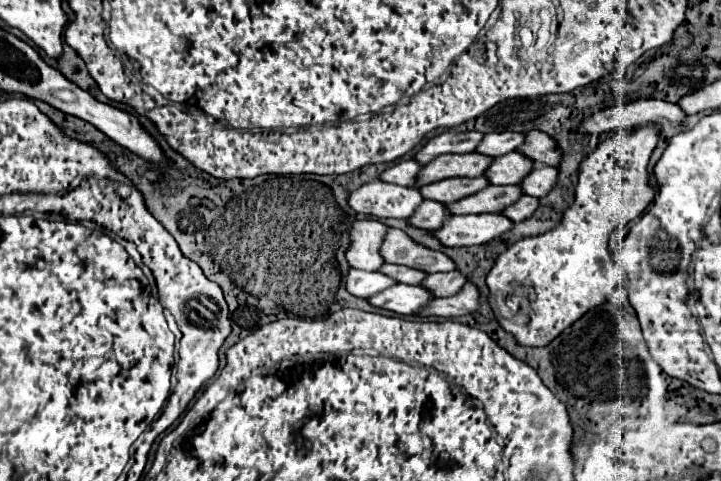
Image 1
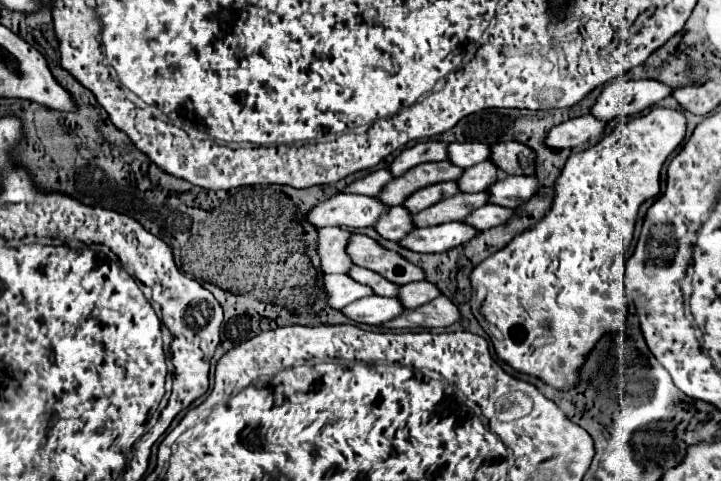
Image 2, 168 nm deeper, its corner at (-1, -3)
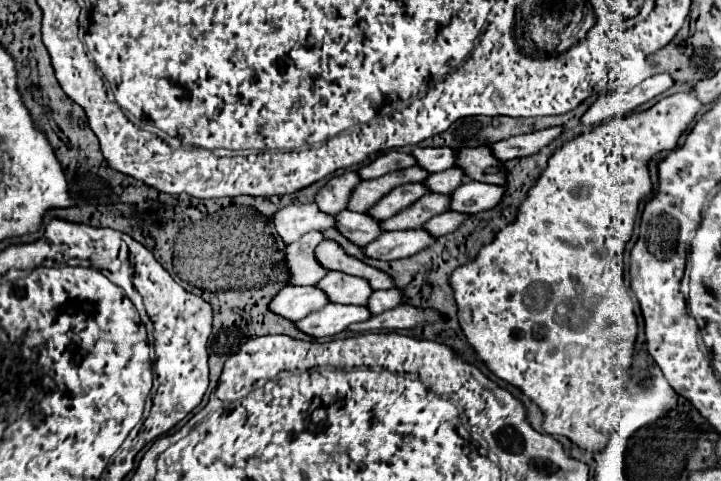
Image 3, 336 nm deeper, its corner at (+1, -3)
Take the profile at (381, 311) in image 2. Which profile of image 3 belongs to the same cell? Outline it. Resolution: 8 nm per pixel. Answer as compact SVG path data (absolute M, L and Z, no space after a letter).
M326 304L324 308L310 312L306 318L296 322L296 328L312 338L326 338L346 330L354 322L370 318L370 312L364 306L352 304Z

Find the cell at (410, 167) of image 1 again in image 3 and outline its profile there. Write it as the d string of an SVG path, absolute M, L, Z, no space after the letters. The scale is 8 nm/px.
M346 172L346 174L334 176L316 192L314 204L318 206L320 212L336 214L346 208L346 200L350 198L350 192L354 190L354 186L358 182L360 182L360 178L356 172Z

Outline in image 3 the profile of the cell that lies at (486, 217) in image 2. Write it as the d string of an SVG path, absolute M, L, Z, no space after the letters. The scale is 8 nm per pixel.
M448 210L448 212L442 212L442 214L434 216L432 220L428 220L422 228L430 236L438 238L438 236L444 236L448 232L454 232L454 228L458 228L458 224L462 224L466 218L468 218L468 214L460 214L460 212L450 212Z

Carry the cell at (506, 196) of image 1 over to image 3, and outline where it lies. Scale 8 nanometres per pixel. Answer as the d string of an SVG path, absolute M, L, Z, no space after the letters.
M426 194L418 198L414 204L398 212L396 216L382 220L380 228L382 230L414 230L420 228L426 220L430 220L436 214L446 212L446 200L448 196L438 196L438 194Z

